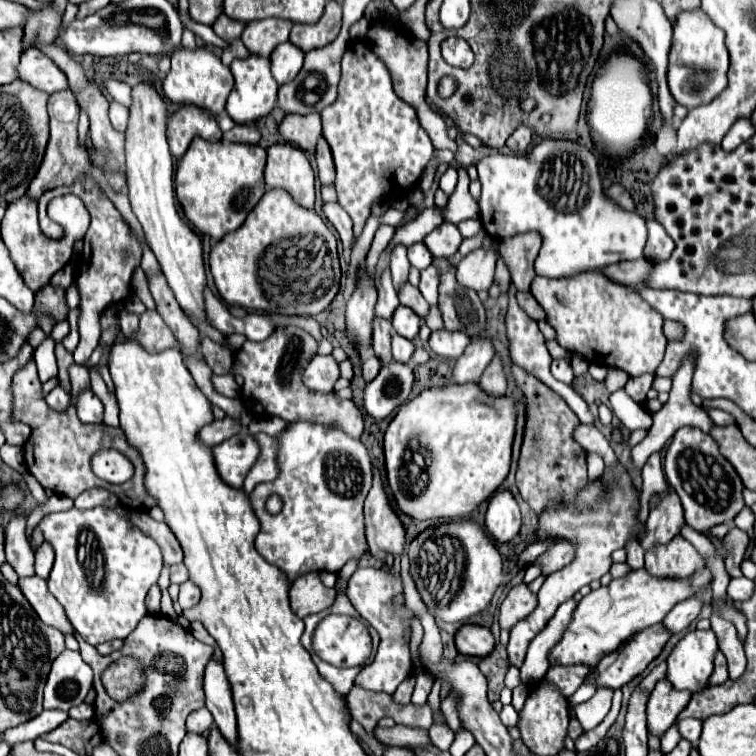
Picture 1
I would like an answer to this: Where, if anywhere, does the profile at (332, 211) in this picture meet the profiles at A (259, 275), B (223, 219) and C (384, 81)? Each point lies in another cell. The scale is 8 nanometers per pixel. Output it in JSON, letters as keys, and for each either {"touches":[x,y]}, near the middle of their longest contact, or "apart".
{"A":{"touches":[332,229]},"B":"apart","C":{"touches":[349,217]}}

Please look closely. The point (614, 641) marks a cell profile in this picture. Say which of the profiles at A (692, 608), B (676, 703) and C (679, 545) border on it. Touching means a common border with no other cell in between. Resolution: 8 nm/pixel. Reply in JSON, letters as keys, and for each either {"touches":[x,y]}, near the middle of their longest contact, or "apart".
{"A":{"touches":[674,605]},"B":"apart","C":{"touches":[673,578]}}

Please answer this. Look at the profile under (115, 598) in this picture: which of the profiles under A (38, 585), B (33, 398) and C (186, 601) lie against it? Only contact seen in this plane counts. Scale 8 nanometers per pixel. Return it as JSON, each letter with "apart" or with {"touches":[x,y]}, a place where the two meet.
{"A":{"touches":[60,604]},"B":{"touches":[124,507]},"C":"apart"}

